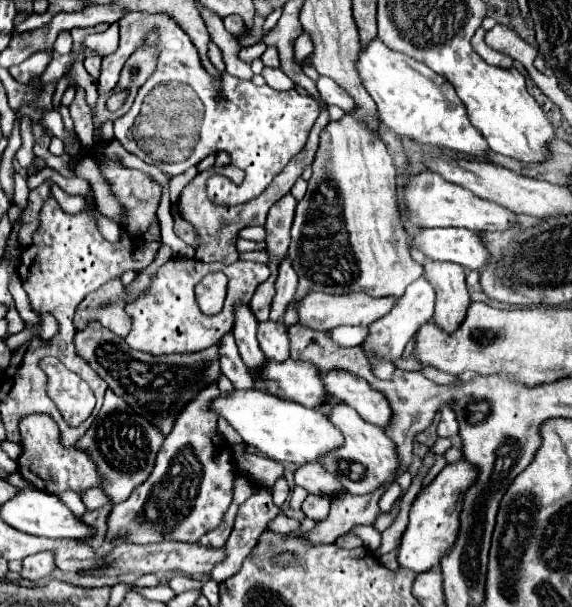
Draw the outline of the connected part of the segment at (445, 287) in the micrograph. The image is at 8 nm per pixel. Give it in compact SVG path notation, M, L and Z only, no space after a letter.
M427 260L423 268L423 278L427 278L437 294L433 320L443 330L451 332L455 326L459 326L459 322L463 322L463 314L471 302L465 286L465 270L455 262L439 260Z

